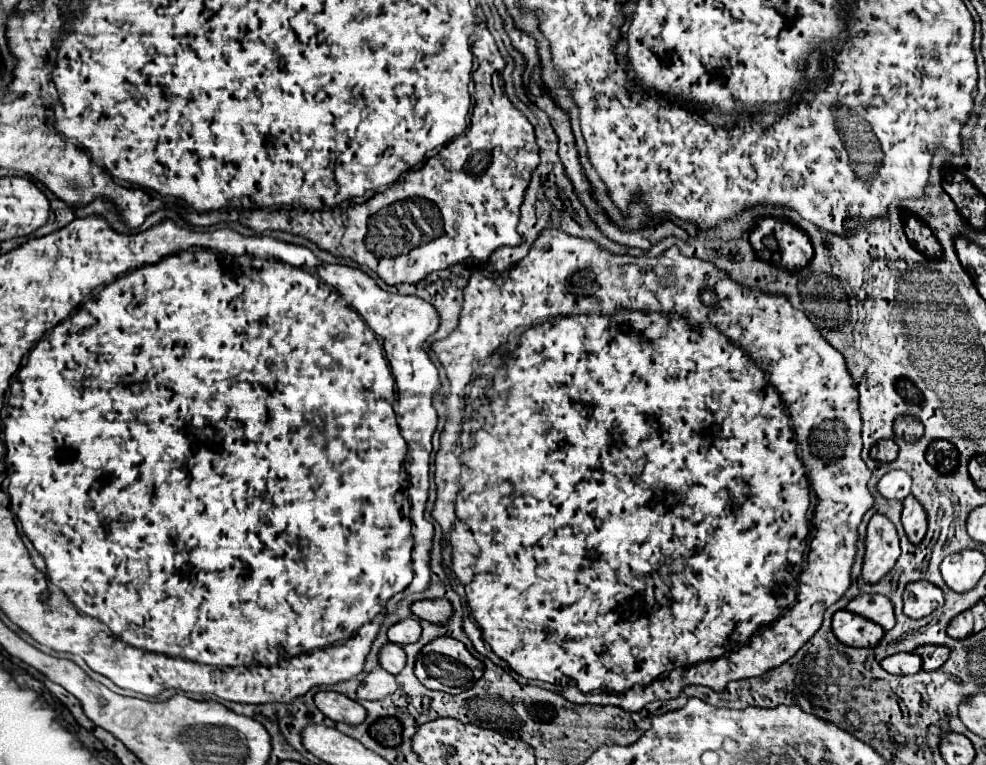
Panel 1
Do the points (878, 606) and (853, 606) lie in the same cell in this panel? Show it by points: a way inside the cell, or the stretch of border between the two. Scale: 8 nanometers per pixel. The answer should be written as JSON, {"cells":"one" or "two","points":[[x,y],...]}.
{"cells":"one","points":[[866,609]]}

